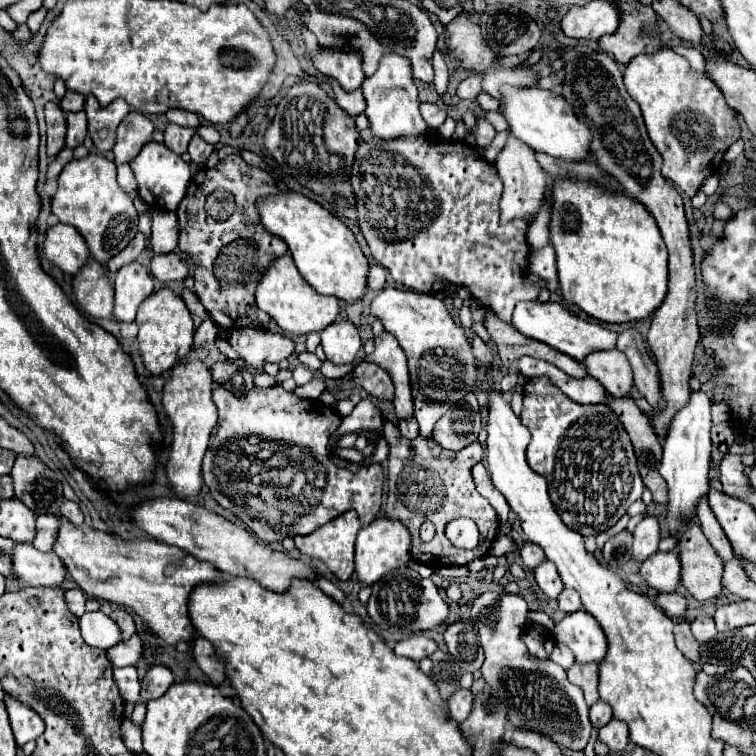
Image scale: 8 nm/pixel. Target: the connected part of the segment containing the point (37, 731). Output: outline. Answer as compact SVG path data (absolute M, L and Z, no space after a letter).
M6 696L4 702L6 702L10 726L12 726L18 746L22 746L30 740L36 740L40 734L44 734L44 722L34 710L30 710L24 704L18 704L18 700L14 700L10 696Z

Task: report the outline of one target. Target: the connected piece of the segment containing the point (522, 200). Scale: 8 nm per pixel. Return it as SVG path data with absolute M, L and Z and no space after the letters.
M510 136L504 150L496 158L496 168L498 168L498 176L504 184L504 194L502 194L502 200L500 200L502 220L510 222L514 218L522 218L530 226L536 220L536 216L542 208L544 190L546 190L546 174L540 168L540 164L536 162L534 150L530 146L526 146L524 142L516 140L514 136Z

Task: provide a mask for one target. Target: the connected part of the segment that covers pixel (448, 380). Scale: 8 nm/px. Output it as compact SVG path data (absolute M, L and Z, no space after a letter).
M384 288L370 304L370 314L378 318L386 332L400 342L410 368L414 392L414 418L420 424L420 436L430 436L436 420L454 406L466 390L478 390L478 372L472 346L462 328L458 328L444 302L432 294L410 288Z

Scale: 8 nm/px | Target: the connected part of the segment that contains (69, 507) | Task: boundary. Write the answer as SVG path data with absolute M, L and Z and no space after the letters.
M64 502L62 508L60 508L60 512L62 512L62 516L68 518L72 524L82 526L82 522L84 522L84 514L82 514L82 510L78 508L76 502Z

